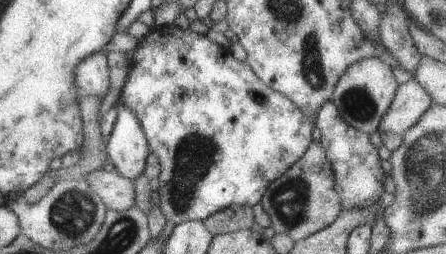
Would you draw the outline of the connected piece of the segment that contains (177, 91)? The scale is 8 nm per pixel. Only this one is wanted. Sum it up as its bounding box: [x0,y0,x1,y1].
[121,26,315,226]

